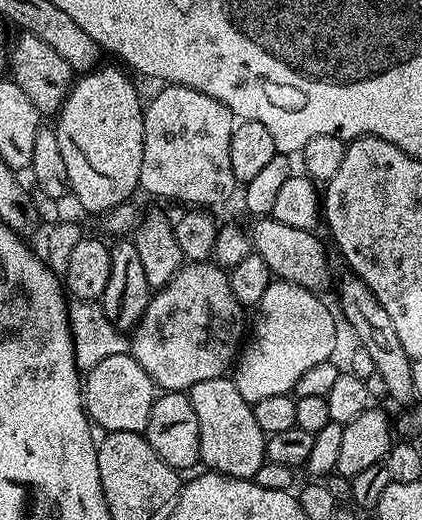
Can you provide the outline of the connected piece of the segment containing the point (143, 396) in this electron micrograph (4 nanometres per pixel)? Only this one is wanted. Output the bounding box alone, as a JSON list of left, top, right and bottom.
[83,353,155,432]

